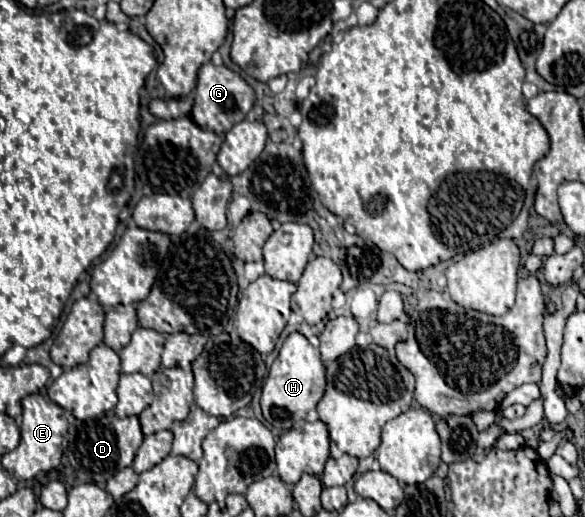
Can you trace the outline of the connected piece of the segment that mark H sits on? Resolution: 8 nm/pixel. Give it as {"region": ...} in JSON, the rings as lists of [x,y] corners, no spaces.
{"region":[[[299,332],[289,334],[279,350],[279,356],[271,364],[269,376],[263,384],[261,392],[263,418],[279,430],[289,430],[297,422],[305,420],[307,412],[317,406],[323,394],[325,394],[325,366],[321,362],[319,350],[313,348],[303,334]]]}

